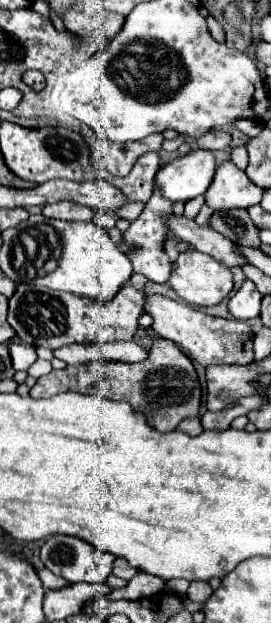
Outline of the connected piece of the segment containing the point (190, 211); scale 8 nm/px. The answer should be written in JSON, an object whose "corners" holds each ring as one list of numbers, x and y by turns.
{"corners":[[203,195,189,200,184,204,184,216,188,219,195,219,204,203]]}

